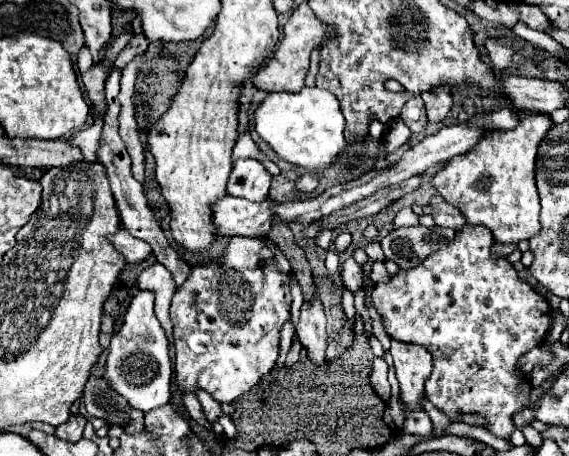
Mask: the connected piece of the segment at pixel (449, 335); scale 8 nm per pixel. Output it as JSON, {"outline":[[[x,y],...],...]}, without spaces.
{"outline":[[[466,224],[456,232],[456,242],[428,256],[412,270],[400,270],[388,284],[376,284],[372,290],[372,306],[376,308],[384,332],[398,342],[426,346],[434,358],[434,370],[426,384],[426,398],[450,418],[478,412],[488,420],[488,430],[498,438],[508,438],[516,428],[512,414],[530,404],[530,382],[526,376],[514,374],[518,358],[542,344],[552,326],[552,308],[544,296],[534,292],[514,270],[506,258],[494,258],[490,248],[494,236],[486,226]]]}

